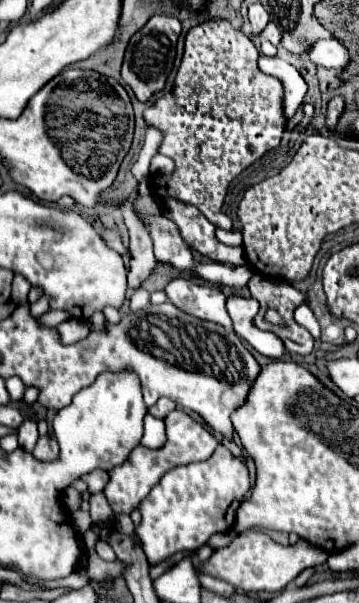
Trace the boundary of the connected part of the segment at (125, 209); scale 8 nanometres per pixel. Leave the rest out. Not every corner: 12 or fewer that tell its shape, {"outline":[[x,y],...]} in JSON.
{"outline":[[120,205],[130,233],[128,285],[140,289],[156,267],[146,227]]}

